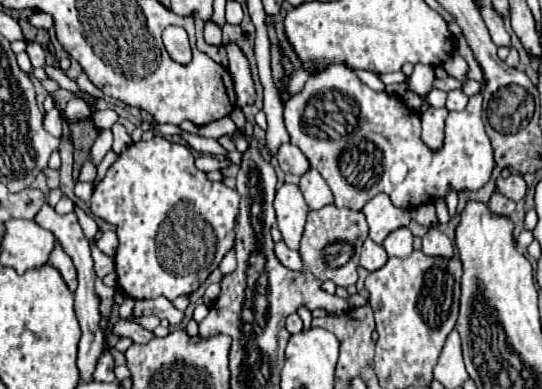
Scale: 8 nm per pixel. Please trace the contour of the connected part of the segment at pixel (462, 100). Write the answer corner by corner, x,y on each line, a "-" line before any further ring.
458,89
458,91
450,91
450,93
448,93
448,103
446,103
448,111
464,109
466,103
468,103
468,95
466,95
462,89

